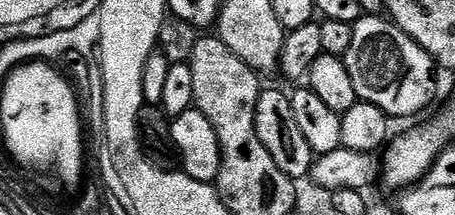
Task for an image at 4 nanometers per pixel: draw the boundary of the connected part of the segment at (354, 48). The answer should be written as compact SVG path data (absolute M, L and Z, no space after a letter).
M363 16L352 23L352 28L351 44L343 61L351 72L358 99L375 104L393 120L427 109L433 98L433 57L384 17Z

